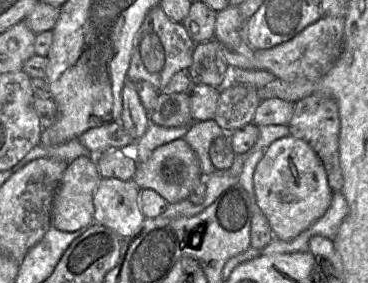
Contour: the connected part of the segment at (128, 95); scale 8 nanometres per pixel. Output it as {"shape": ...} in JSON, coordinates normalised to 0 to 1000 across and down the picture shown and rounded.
{"shape":[[[345,279],[332,318],[332,403],[318,431],[332,438],[364,502],[394,473],[408,438],[405,399],[380,357],[367,293]]]}

